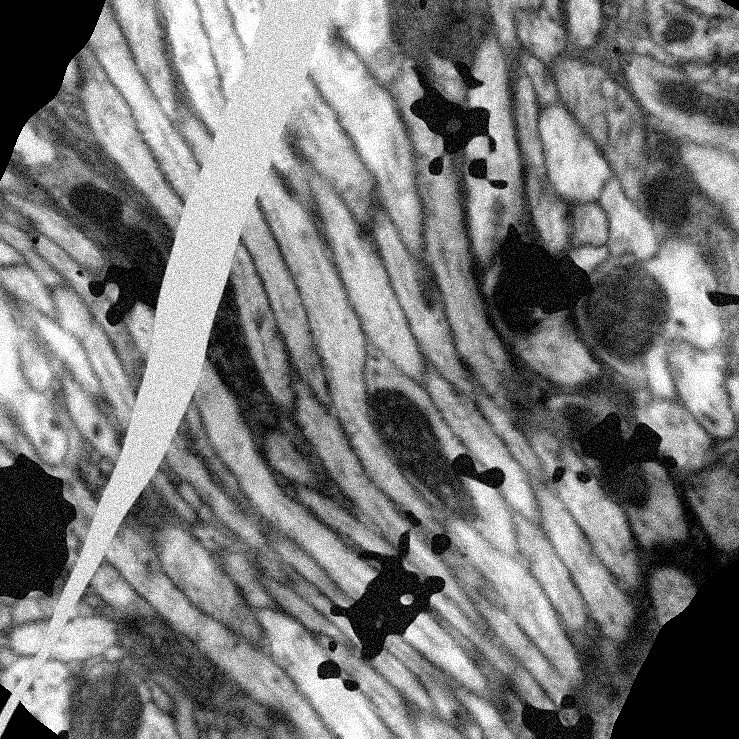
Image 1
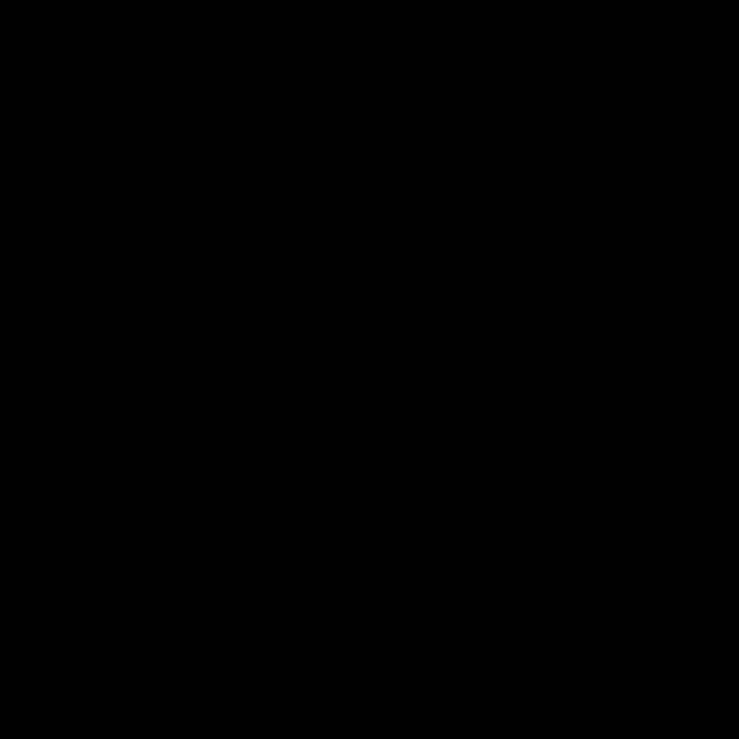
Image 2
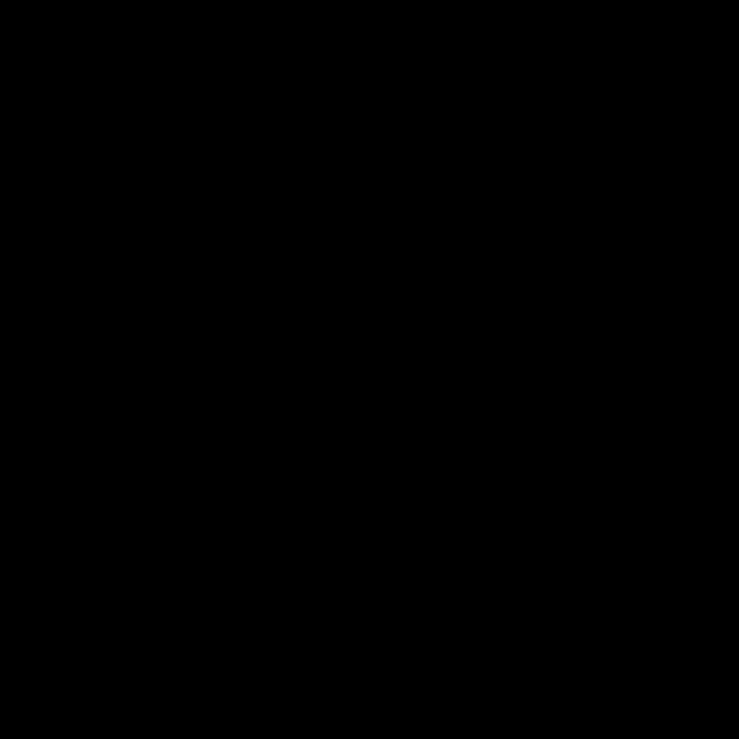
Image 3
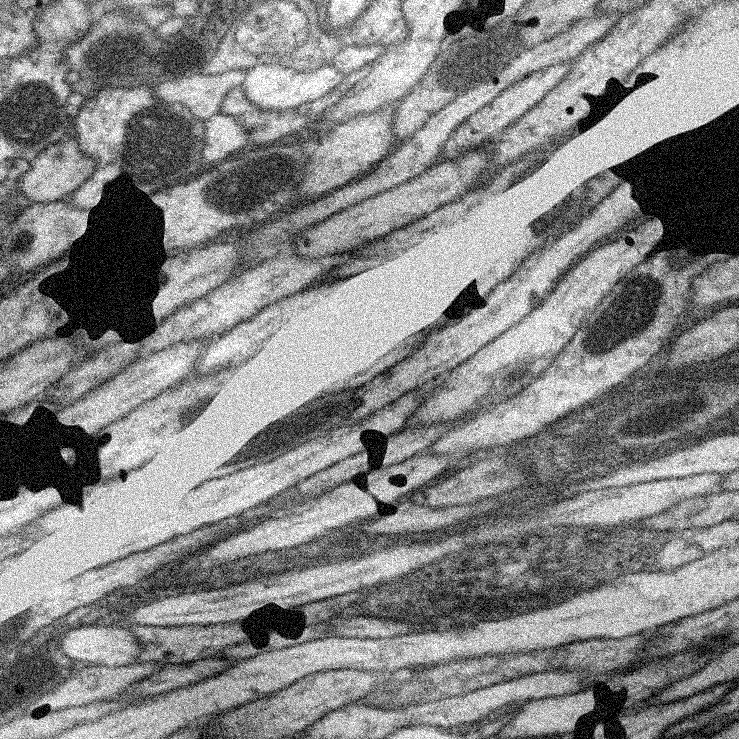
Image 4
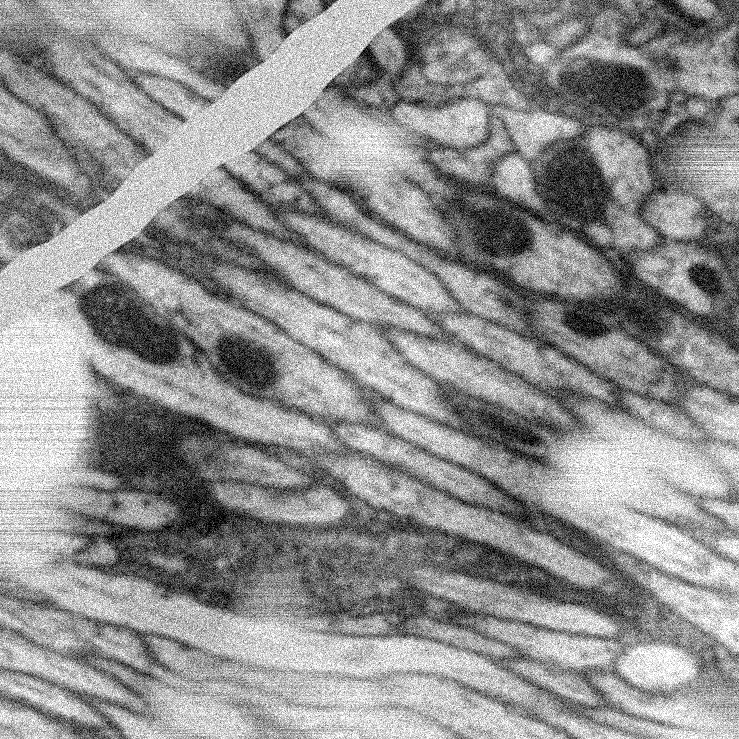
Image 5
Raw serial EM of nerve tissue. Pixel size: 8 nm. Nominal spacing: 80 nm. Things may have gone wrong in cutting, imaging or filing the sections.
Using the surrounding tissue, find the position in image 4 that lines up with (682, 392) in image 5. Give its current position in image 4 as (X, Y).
(45, 361)

